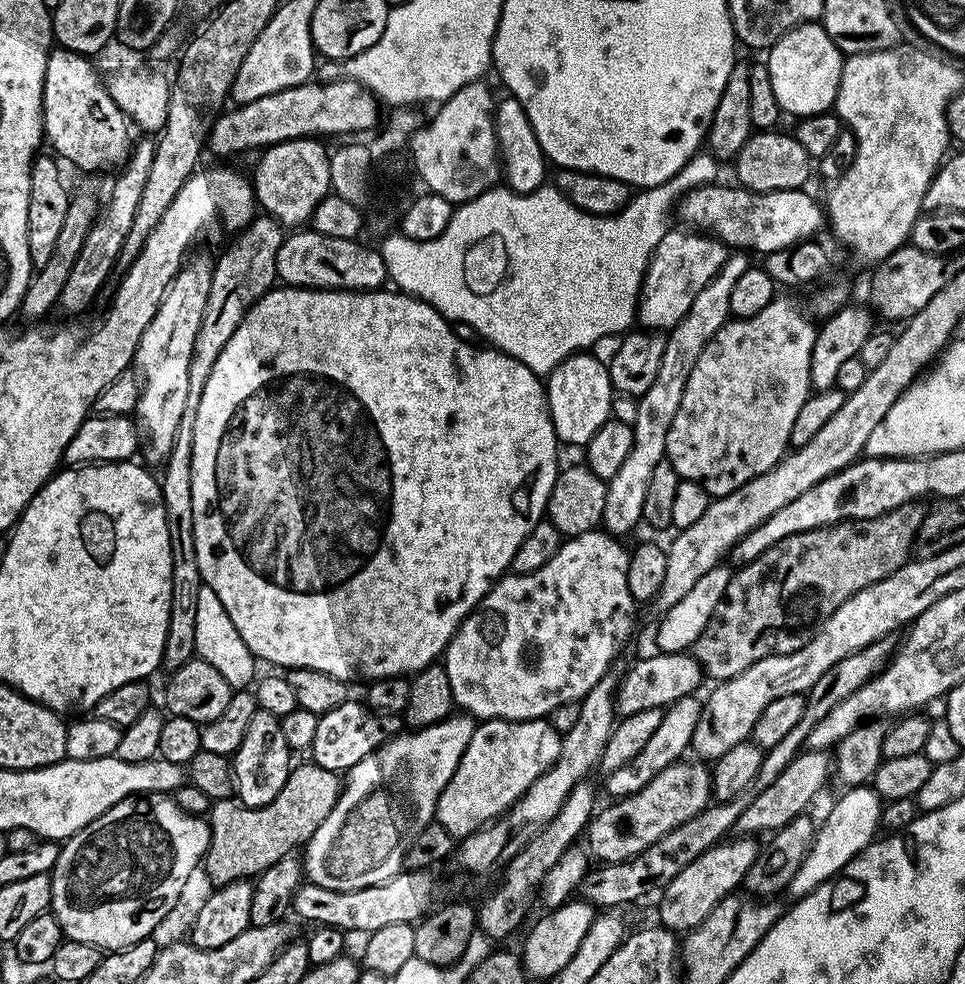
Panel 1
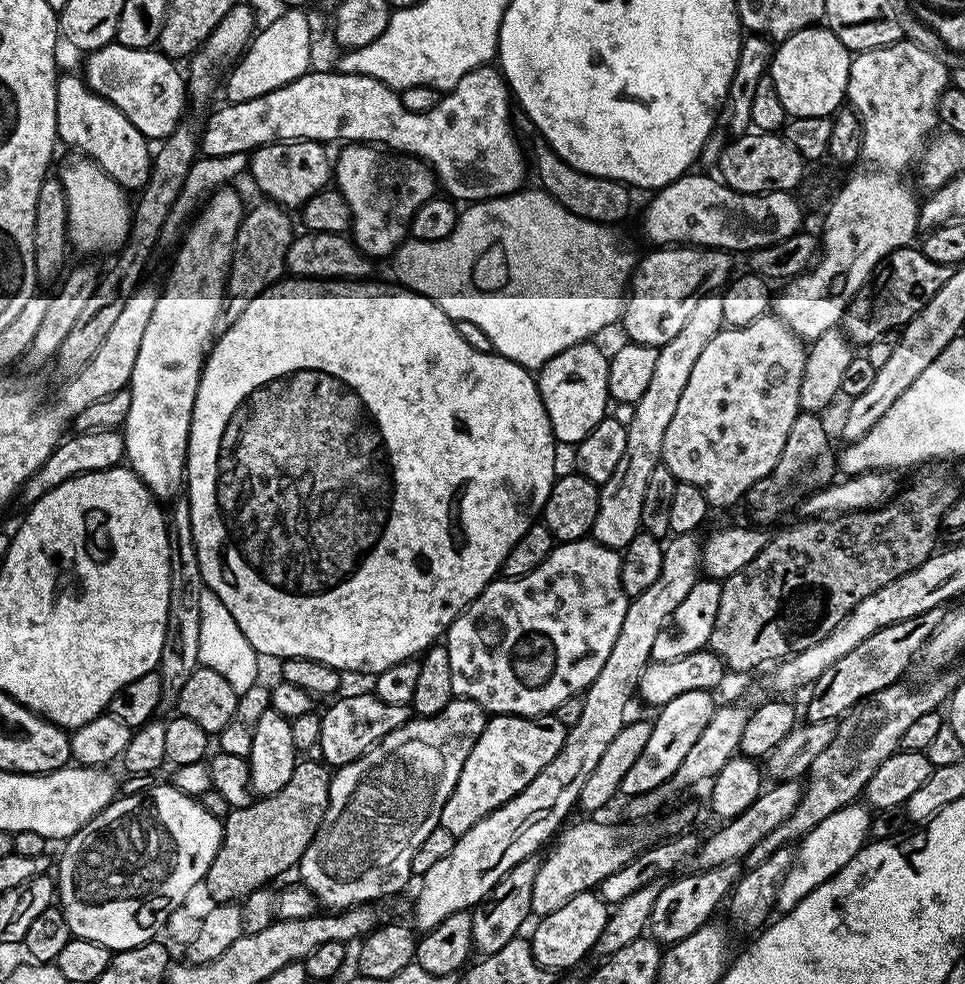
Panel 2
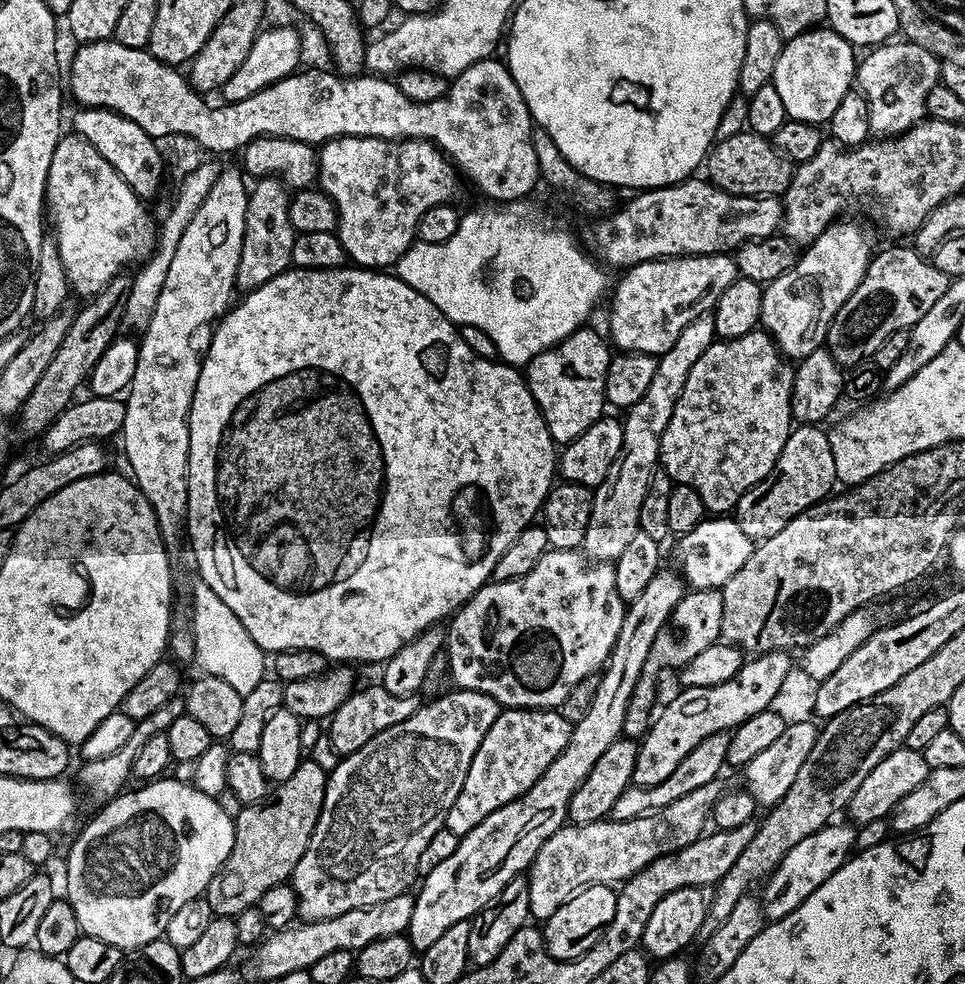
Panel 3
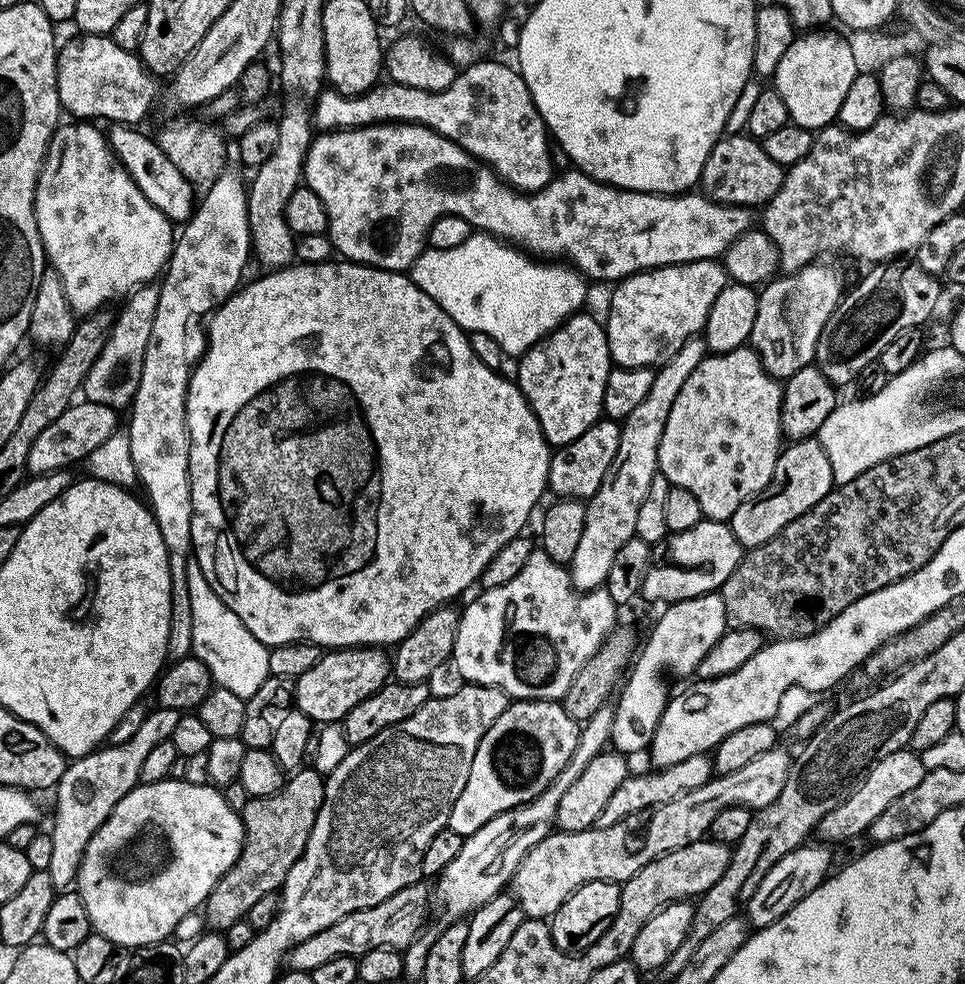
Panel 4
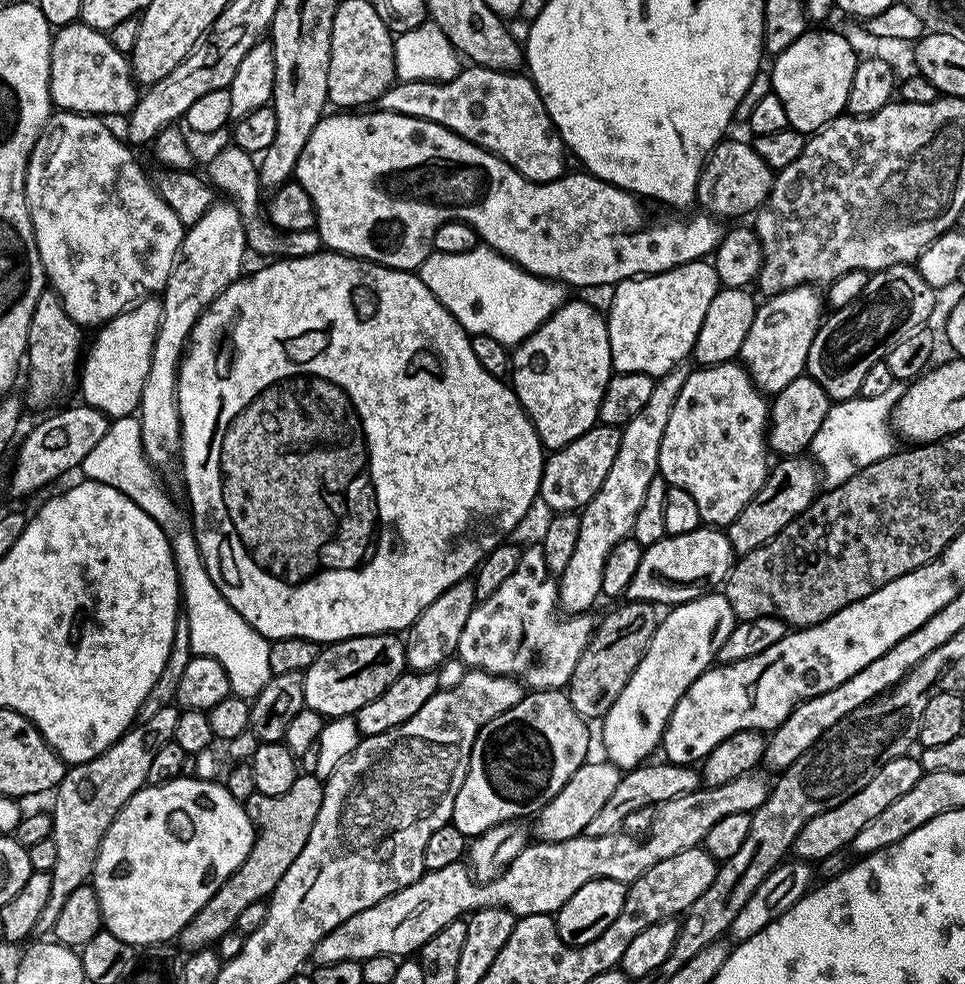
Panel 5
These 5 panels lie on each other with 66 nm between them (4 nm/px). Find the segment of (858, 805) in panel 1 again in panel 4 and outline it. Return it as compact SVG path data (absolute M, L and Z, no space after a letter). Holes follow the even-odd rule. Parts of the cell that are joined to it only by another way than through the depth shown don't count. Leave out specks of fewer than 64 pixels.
M808 842L794 849L786 854L786 858L781 858L774 862L774 866L770 866L770 874L762 878L758 890L754 890L746 905L746 919L753 929L770 926L775 920L782 918L782 914L786 914L786 910L795 906L803 896L813 892L823 880L828 879L832 848L820 842L812 843Z

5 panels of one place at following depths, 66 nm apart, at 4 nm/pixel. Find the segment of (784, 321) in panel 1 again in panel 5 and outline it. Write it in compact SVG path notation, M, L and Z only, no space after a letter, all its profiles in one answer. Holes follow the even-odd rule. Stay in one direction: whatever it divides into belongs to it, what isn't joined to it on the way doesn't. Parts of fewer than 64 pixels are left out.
M740 362L727 364L706 364L696 366L689 371L686 382L674 406L670 410L670 419L662 434L662 446L658 450L660 463L659 475L673 488L686 490L690 498L698 505L701 521L708 526L727 526L746 510L746 502L758 494L768 477L770 449L768 447L768 429L770 427L770 404L765 393L756 387L748 369Z

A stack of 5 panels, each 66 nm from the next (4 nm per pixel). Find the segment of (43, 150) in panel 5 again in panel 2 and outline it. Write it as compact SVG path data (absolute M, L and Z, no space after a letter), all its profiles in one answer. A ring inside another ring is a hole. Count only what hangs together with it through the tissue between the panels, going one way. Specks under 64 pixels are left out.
M68 154L60 164L58 178L62 182L62 190L66 196L66 210L68 211L68 238L73 249L81 248L84 252L115 253L128 241L132 230L132 208L127 200L125 189L121 188L102 166L98 166L89 156L83 154Z

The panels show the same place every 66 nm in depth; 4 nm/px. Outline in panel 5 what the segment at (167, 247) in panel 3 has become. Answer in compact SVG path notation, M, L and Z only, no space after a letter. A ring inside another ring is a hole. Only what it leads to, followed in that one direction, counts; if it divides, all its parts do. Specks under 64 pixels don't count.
M148 297L130 309L109 320L87 349L81 371L79 389L83 403L98 409L110 420L133 415L140 407L142 389L149 376L153 344L157 340L164 301L161 297Z

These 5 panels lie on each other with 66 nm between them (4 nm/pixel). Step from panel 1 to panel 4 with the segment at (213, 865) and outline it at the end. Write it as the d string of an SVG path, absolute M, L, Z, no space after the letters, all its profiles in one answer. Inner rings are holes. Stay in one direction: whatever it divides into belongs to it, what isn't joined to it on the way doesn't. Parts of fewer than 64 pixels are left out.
M304 766L293 771L274 794L253 796L243 801L244 845L234 866L222 874L202 905L209 929L223 930L241 923L254 902L266 898L266 894L279 893L283 889L290 866L298 862L306 850L310 830L314 830L318 810L324 801L324 781L325 777L315 767Z

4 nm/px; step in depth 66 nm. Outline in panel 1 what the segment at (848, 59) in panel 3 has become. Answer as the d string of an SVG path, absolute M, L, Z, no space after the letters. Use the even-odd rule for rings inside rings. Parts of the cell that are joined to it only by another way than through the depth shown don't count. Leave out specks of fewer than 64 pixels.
M823 23L800 24L791 28L767 49L766 56L774 98L778 98L781 113L788 115L789 112L792 118L813 116L827 112L835 105L845 57L830 34L826 34Z

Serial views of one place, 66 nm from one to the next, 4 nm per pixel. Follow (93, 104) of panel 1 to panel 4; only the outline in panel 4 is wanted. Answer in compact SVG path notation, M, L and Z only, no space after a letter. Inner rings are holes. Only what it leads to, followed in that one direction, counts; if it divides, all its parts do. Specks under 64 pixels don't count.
M116 126L113 129L113 132L107 133L112 154L124 165L130 178L134 178L138 190L142 190L144 197L155 208L162 210L162 214L166 214L166 218L171 220L173 225L187 224L194 211L194 187L190 181L170 162L151 135L148 137L146 133L139 132L141 129L136 126Z

